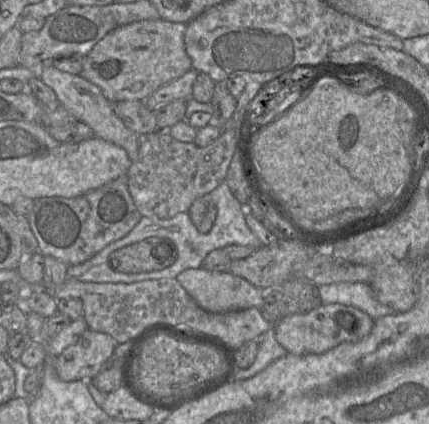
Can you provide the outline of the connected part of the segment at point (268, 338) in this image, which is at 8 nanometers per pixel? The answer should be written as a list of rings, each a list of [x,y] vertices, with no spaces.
[[[274,326],[259,336],[256,341],[259,347],[254,363],[249,368],[238,369],[235,373],[234,380],[249,379],[264,370],[272,362],[285,356],[288,353],[277,342]]]

